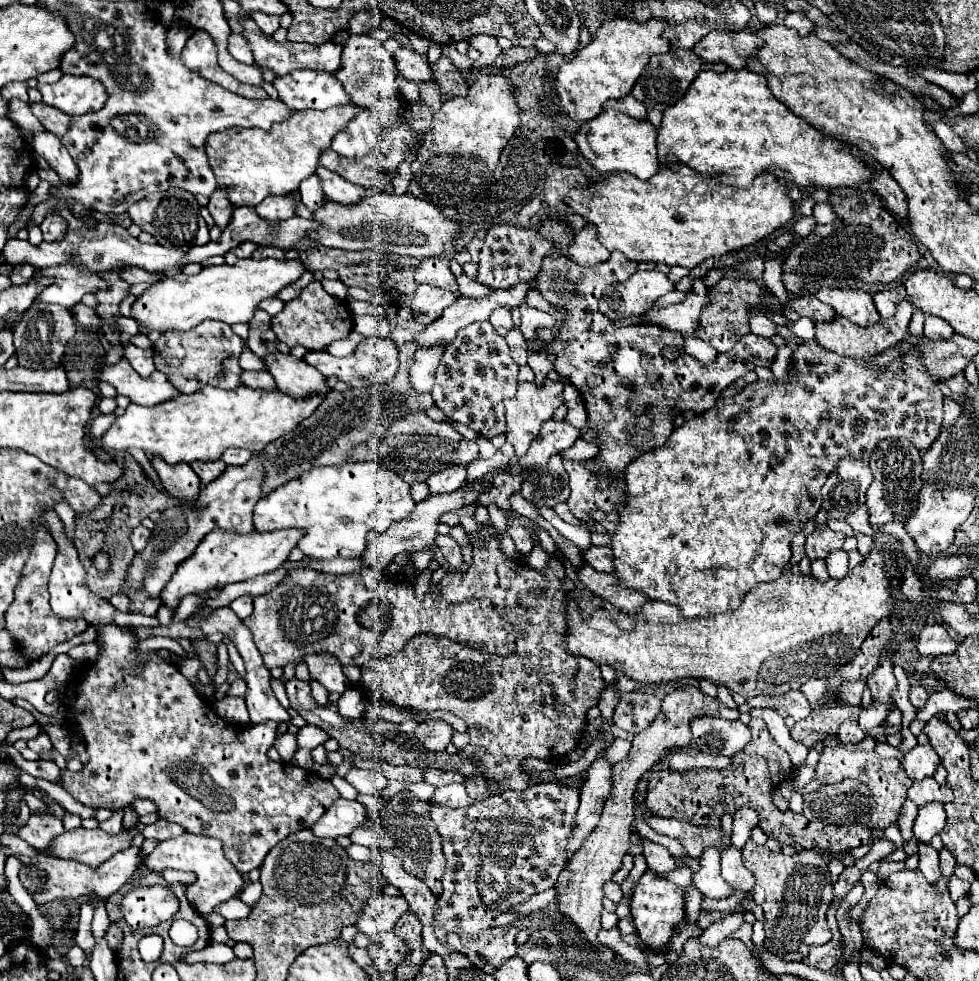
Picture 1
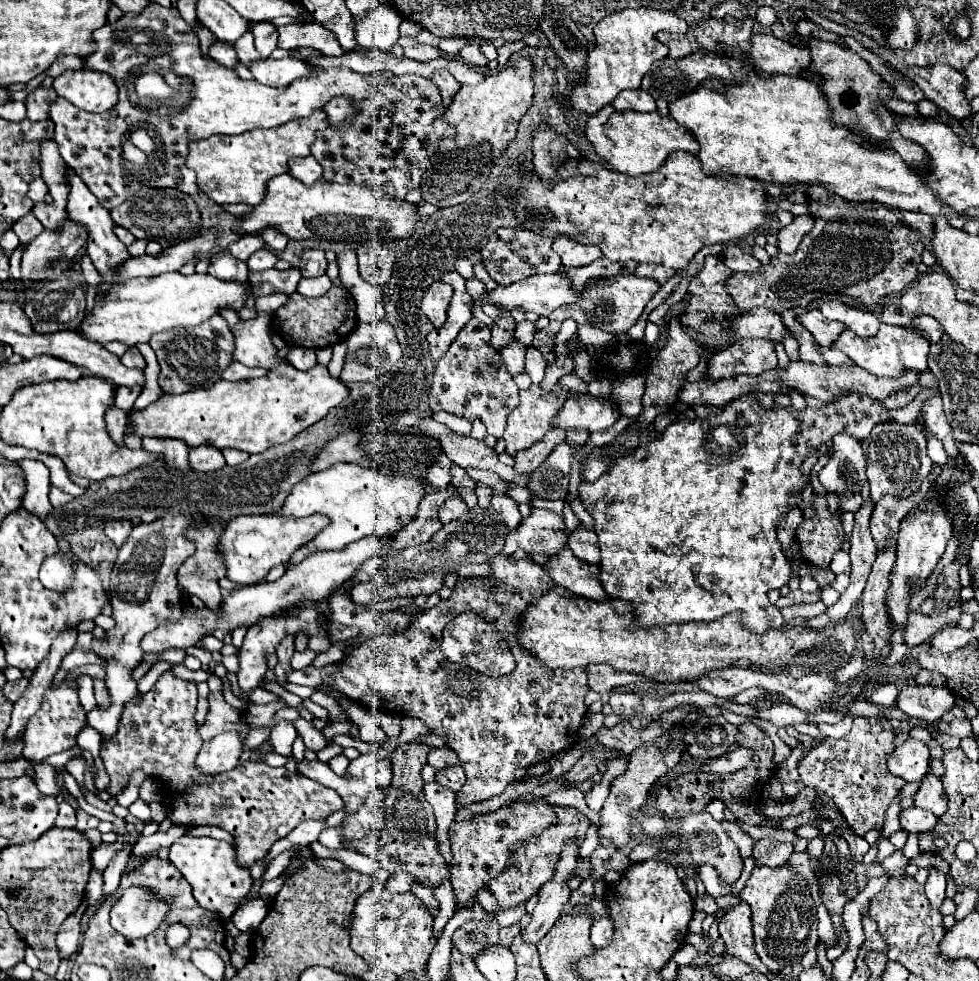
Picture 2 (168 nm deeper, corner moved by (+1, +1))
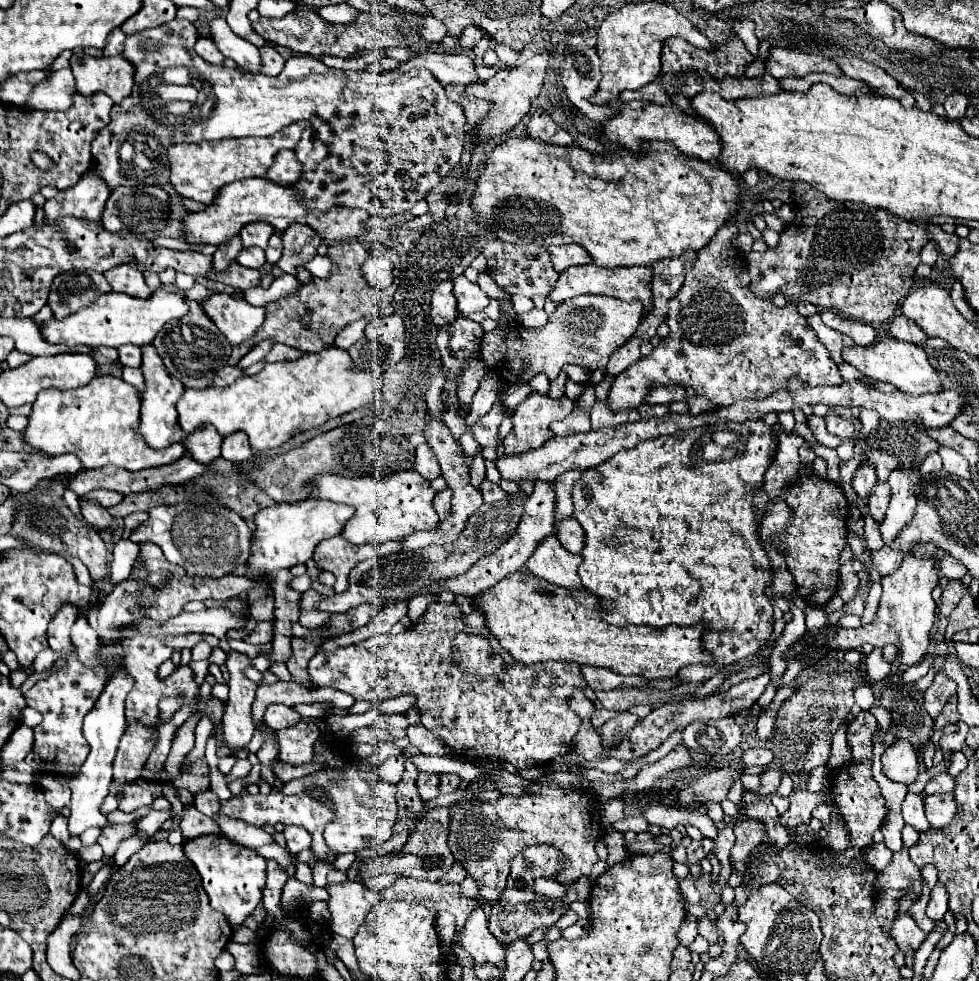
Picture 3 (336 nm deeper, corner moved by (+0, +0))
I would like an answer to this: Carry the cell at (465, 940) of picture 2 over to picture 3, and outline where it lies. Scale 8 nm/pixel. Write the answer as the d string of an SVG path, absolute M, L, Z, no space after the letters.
M540 844L540 846L530 846L526 850L522 850L518 854L518 858L512 860L512 870L510 870L510 876L508 876L508 884L506 884L506 890L508 890L508 896L502 896L494 906L492 906L492 914L488 918L488 928L490 932L498 938L500 944L510 944L518 938L524 938L528 936L532 930L536 928L548 928L548 926L554 926L564 914L566 910L570 908L572 902L580 900L580 902L586 902L588 900L588 894L590 894L590 886L592 886L592 880L586 878L586 876L580 876L576 882L572 882L570 886L566 886L566 894L560 898L562 904L554 904L552 902L552 908L548 906L538 906L536 912L528 906L528 902L536 902L538 900L538 894L534 892L534 880L536 878L550 878L550 880L556 880L556 876L560 874L562 870L562 854L558 848L554 846L548 846L548 844Z

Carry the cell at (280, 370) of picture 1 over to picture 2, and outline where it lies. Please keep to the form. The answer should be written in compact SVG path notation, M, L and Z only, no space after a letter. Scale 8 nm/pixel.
M259 313L253 321L241 321L235 329L235 361L247 367L263 367L267 371L277 369L279 365L289 365L287 359L277 357L277 347L269 337L271 317L267 313Z

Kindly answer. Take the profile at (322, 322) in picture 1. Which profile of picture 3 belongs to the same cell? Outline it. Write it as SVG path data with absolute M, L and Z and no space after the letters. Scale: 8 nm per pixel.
M342 242L328 248L328 258L334 264L328 278L314 278L308 284L302 284L298 292L278 298L266 304L266 320L256 330L256 334L244 340L240 346L232 348L232 356L228 364L236 364L252 346L262 340L274 340L278 344L292 346L302 352L318 352L324 346L332 344L338 330L346 324L360 318L374 318L382 312L382 290L374 290L368 286L366 278L360 276L360 266L374 254L394 254L394 246L382 250L378 242Z

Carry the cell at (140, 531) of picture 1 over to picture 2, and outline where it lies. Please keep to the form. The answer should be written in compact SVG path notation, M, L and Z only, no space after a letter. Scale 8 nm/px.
M117 519L117 521L111 521L111 523L105 527L105 535L107 535L117 547L121 547L121 545L129 539L133 527L135 527L135 525L133 525L129 519Z

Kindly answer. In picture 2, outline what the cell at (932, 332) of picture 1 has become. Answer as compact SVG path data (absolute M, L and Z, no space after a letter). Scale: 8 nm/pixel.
M919 315L913 319L913 327L923 331L923 335L927 337L929 343L937 343L941 339L941 335L945 333L939 325L939 321L935 317L929 317L929 315Z

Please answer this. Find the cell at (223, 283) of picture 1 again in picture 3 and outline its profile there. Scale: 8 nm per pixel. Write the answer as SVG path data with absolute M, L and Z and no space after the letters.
M174 284L158 288L152 298L148 300L138 300L138 298L126 298L124 294L102 294L98 300L94 300L90 306L84 306L70 316L58 320L50 318L48 322L40 324L40 332L48 344L66 344L66 346L110 346L118 348L122 344L134 344L134 346L144 346L154 340L158 330L168 322L182 318L188 312L186 300L184 300L184 290L176 288Z

